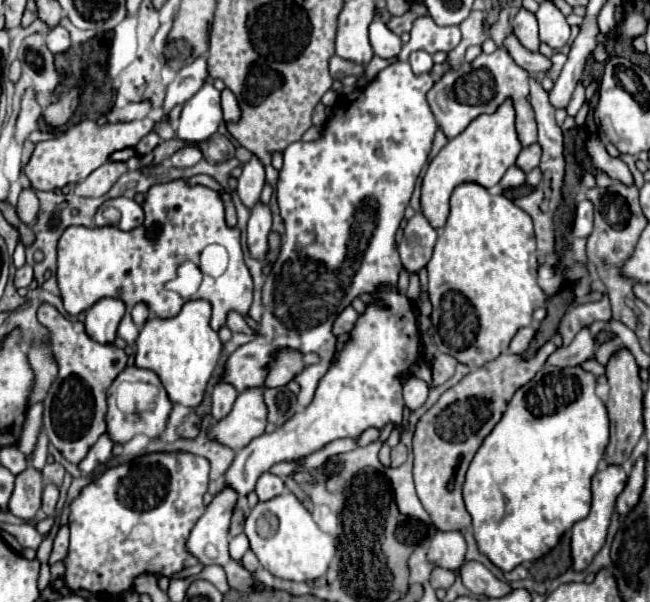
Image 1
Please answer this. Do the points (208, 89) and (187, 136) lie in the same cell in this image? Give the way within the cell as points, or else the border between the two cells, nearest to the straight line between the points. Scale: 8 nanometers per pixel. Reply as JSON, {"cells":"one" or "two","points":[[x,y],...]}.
{"cells":"one","points":[[195,113]]}

